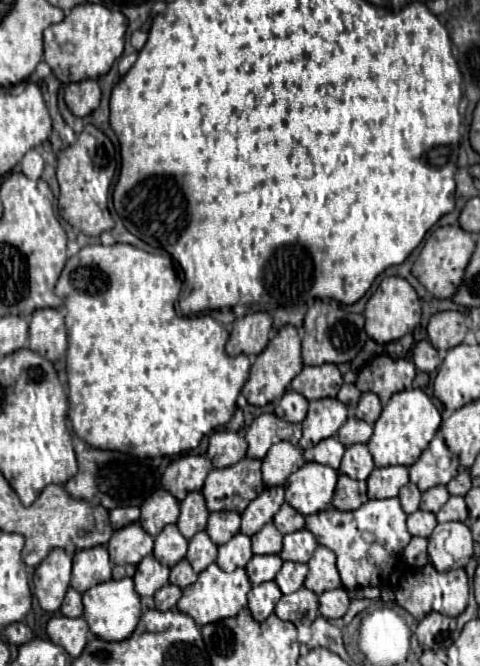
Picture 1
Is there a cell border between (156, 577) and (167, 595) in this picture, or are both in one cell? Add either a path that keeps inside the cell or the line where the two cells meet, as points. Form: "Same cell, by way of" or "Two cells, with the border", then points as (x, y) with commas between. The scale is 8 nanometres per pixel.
Two cells, with the border (153, 596), (158, 590), (160, 590), (160, 588), (162, 588), (162, 586), (166, 586), (166, 584), (169, 583)

